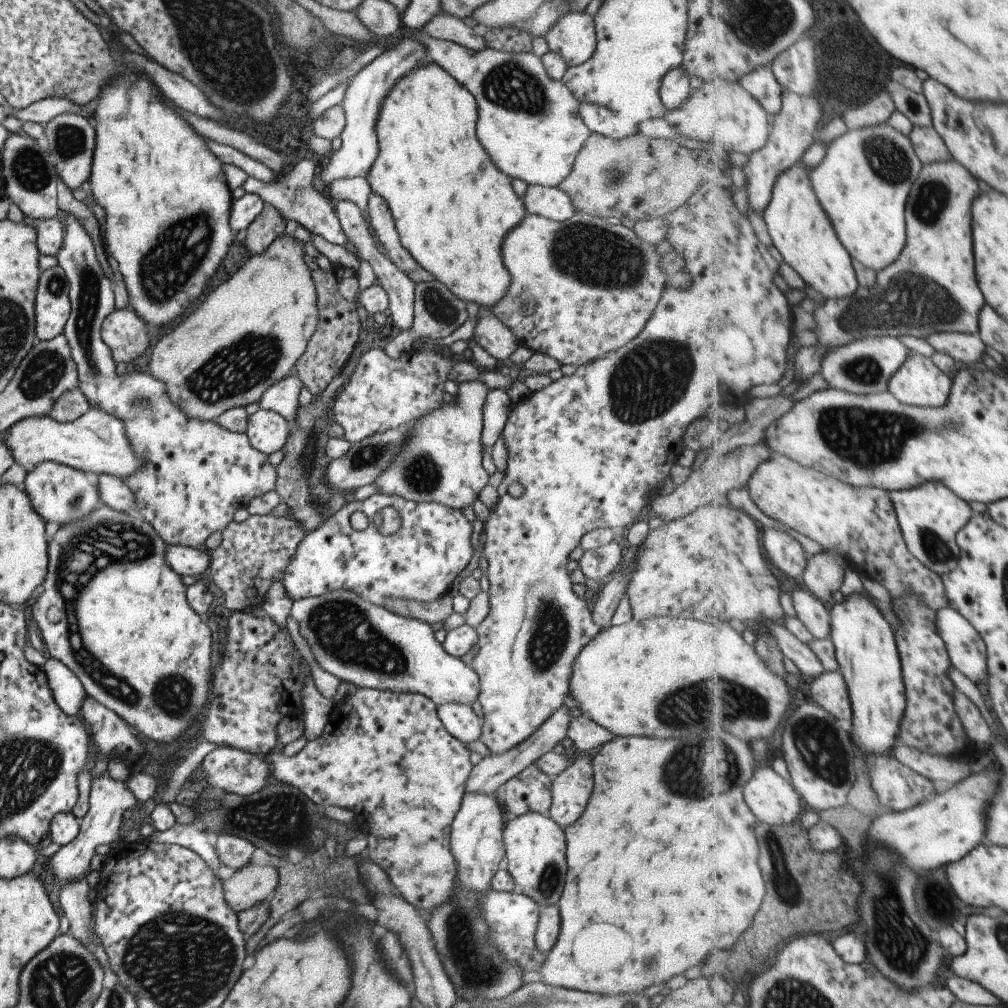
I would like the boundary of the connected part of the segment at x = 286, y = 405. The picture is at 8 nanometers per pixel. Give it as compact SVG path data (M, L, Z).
M294 373L283 377L267 388L256 402L259 409L268 410L282 416L293 428L297 424L298 404L297 398L303 382Z

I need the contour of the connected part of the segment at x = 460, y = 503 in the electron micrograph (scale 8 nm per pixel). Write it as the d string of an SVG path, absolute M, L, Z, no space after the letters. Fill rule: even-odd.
M479 380L457 384L453 403L443 402L441 408L431 408L404 427L405 444L395 458L387 462L373 484L377 493L399 496L415 502L435 502L451 510L469 507L477 500L489 474L483 470L480 442L481 412L487 394L491 392Z

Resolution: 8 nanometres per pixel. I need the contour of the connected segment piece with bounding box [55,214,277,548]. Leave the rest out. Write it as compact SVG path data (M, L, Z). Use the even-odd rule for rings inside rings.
M71 214L64 217L65 232L55 256L68 282L71 310L62 333L71 348L70 358L75 364L77 386L87 400L89 408L99 408L101 412L117 416L123 422L133 456L143 458L143 466L139 466L137 472L131 472L131 476L123 480L127 490L133 492L131 496L135 498L133 509L136 510L136 514L151 524L165 545L204 548L207 536L213 532L221 532L232 521L233 514L239 508L246 508L251 499L274 490L277 468L268 462L267 455L251 448L246 433L229 432L227 428L217 426L213 420L187 418L179 410L179 406L169 404L163 384L151 378L149 374L129 374L129 371L120 375L116 373L111 352L99 336L103 319L114 310L113 283L103 274L103 269L95 256L91 237L81 228L79 220Z

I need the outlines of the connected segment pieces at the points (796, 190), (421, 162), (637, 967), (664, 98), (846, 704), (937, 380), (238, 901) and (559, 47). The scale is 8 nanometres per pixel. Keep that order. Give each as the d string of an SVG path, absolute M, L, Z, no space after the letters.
M801 160L779 176L771 202L763 216L764 222L773 245L784 262L802 277L814 295L824 300L847 298L853 296L860 287L854 257L839 240L831 216L827 216L827 210L819 202L815 186L809 180L812 170Z
M426 58L426 64L423 66L413 66L403 78L395 80L395 86L387 92L379 116L377 116L377 124L375 124L375 136L377 136L377 156L364 177L365 182L369 185L371 191L385 201L390 215L394 222L394 228L399 236L401 246L411 254L411 258L419 264L423 270L427 270L436 281L439 281L447 290L457 296L463 302L475 302L483 308L491 311L491 308L499 302L499 298L503 298L509 290L510 278L509 272L503 266L501 260L501 242L505 238L505 234L509 230L515 228L515 224L521 222L521 218L526 213L526 208L523 208L523 202L515 196L513 188L511 188L511 180L501 174L499 170L495 170L495 166L491 164L491 160L487 158L487 154L483 152L483 148L479 146L477 138L475 138L475 120L477 120L477 105L474 96L463 88L462 84L455 82L447 72L441 70L436 64L433 64L430 59Z
M705 730L699 736L683 736L683 738L675 738L675 740L655 740L655 738L643 738L643 736L635 737L614 737L613 740L605 742L603 746L597 748L591 757L593 788L587 800L585 810L581 812L581 816L562 829L565 836L565 860L567 876L565 876L565 884L563 884L563 894L559 898L559 918L561 918L561 928L559 928L559 936L557 942L553 944L553 948L547 954L547 960L543 961L543 966L539 968L540 981L549 986L557 988L571 988L571 990L579 990L581 992L603 994L603 995L626 995L630 993L639 993L643 988L651 986L651 984L661 984L667 982L671 976L676 974L690 974L697 971L703 959L709 957L709 950L725 950L735 946L744 934L749 933L749 928L753 926L755 916L758 915L760 908L766 898L766 879L762 873L762 867L759 868L759 844L757 844L758 836L758 817L755 816L750 805L747 804L745 790L747 782L753 778L755 770L759 766L759 761L753 760L753 752L747 740L741 742L739 738L731 736L725 730Z
M681 66L663 74L659 84L659 98L666 110L675 110L681 102L685 102L691 94L694 82Z
M825 671L810 684L810 695L839 720L853 722L849 686L841 671Z
M911 352L905 364L890 380L889 391L903 404L923 408L947 406L953 395L954 379L931 362L931 358Z
M248 862L233 872L221 883L225 904L237 913L263 902L263 898L267 898L277 886L277 874L273 868L275 866L271 864L255 866Z
M585 10L559 16L542 38L546 40L548 50L559 55L567 67L589 60L596 47L592 17Z

